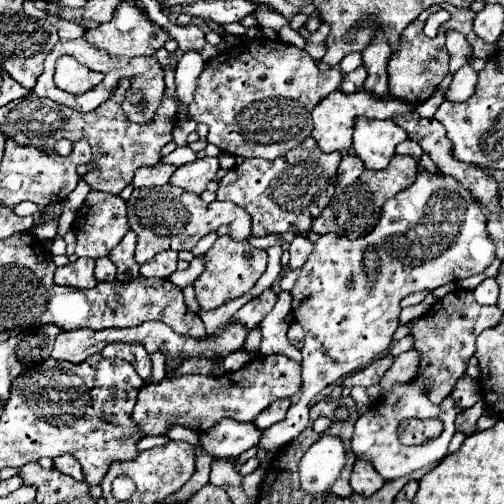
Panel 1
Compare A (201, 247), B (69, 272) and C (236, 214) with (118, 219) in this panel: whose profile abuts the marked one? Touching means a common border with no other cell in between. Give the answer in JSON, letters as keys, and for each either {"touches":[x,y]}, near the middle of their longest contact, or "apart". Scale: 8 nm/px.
{"A":"apart","B":{"touches":[88,257]},"C":{"touches":[126,215]}}

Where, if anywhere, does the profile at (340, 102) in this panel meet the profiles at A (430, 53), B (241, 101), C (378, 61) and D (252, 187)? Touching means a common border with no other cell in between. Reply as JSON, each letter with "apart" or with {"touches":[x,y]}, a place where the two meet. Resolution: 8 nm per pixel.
{"A":{"touches":[401,100]},"B":{"touches":[316,106]},"C":{"touches":[374,94]},"D":{"touches":[321,149]}}

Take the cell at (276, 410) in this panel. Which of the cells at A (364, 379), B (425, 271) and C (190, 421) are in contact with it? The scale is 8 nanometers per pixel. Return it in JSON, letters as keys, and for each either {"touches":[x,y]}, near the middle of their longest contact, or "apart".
{"A":"apart","B":{"touches":[282,420]},"C":{"touches":[270,404]}}

